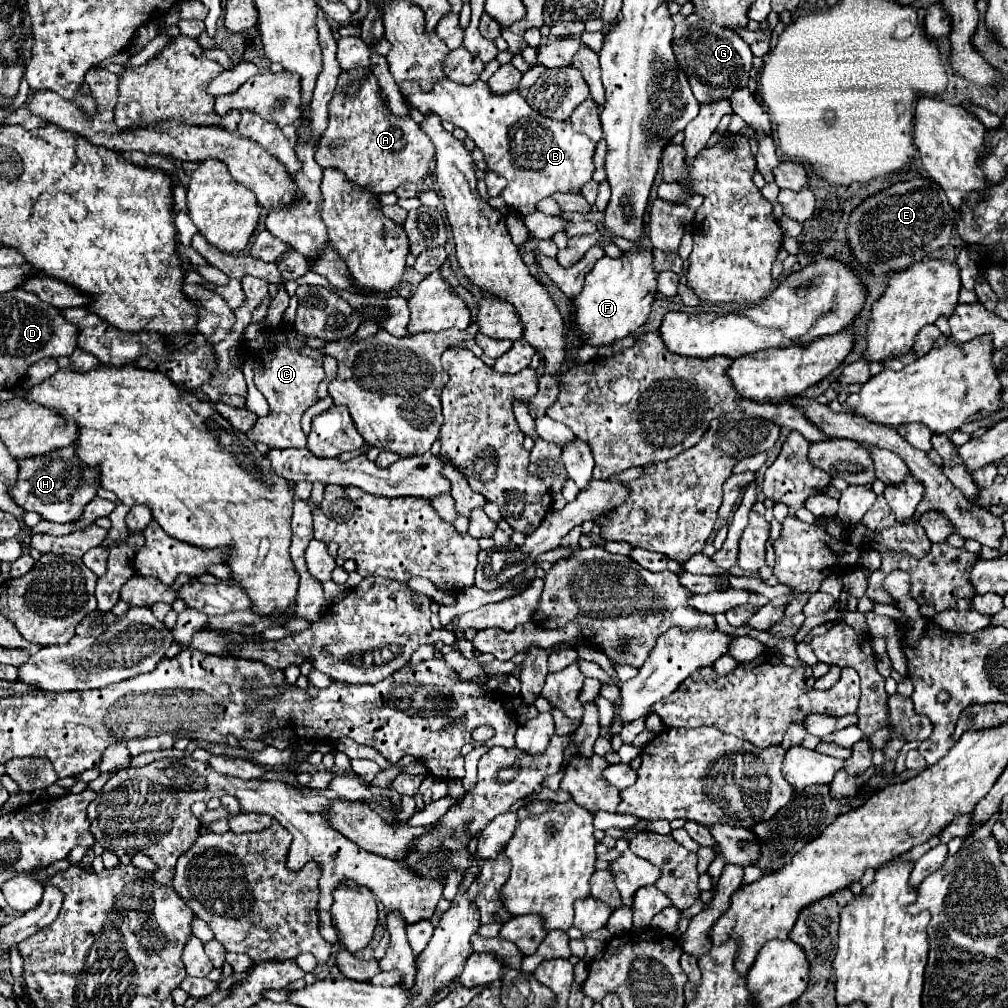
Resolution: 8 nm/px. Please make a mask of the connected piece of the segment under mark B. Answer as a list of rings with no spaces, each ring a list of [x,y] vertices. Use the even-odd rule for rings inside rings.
[[[450,79],[438,81],[428,93],[424,93],[420,85],[404,81],[400,83],[400,91],[420,113],[432,111],[440,115],[440,119],[450,121],[468,133],[476,147],[484,151],[488,169],[508,181],[500,197],[518,217],[536,213],[538,201],[552,197],[554,193],[580,193],[592,179],[592,155],[596,145],[582,133],[572,131],[568,121],[554,121],[536,113],[520,91],[498,95],[492,93],[484,81],[460,85]]]

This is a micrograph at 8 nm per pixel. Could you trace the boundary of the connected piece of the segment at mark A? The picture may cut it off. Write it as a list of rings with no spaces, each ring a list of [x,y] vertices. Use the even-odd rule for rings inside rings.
[[[360,67],[340,73],[328,113],[330,117],[322,135],[322,145],[316,149],[316,161],[320,167],[336,167],[352,183],[358,183],[376,195],[390,193],[406,181],[418,183],[428,175],[430,161],[434,159],[432,141],[412,117],[398,117],[388,109],[370,69]],[[340,137],[344,139],[344,145],[330,147],[330,143]],[[324,149],[328,165],[324,165]]]

